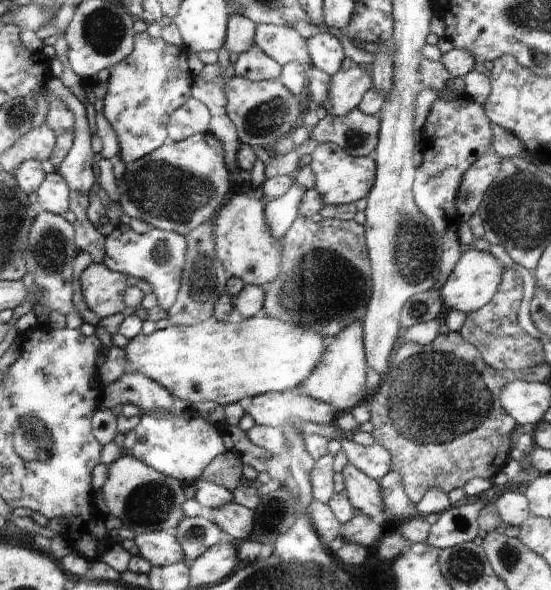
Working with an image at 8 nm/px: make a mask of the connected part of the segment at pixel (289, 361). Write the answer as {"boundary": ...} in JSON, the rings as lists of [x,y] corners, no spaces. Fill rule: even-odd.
{"boundary":[[[273,316],[244,318],[239,322],[206,320],[193,326],[173,325],[163,330],[155,330],[150,335],[138,334],[124,347],[126,372],[142,373],[164,387],[175,398],[188,399],[193,405],[197,402],[214,402],[224,407],[241,402],[244,398],[256,398],[269,392],[296,390],[297,386],[312,373],[318,365],[326,343],[311,329],[298,327]]]}

